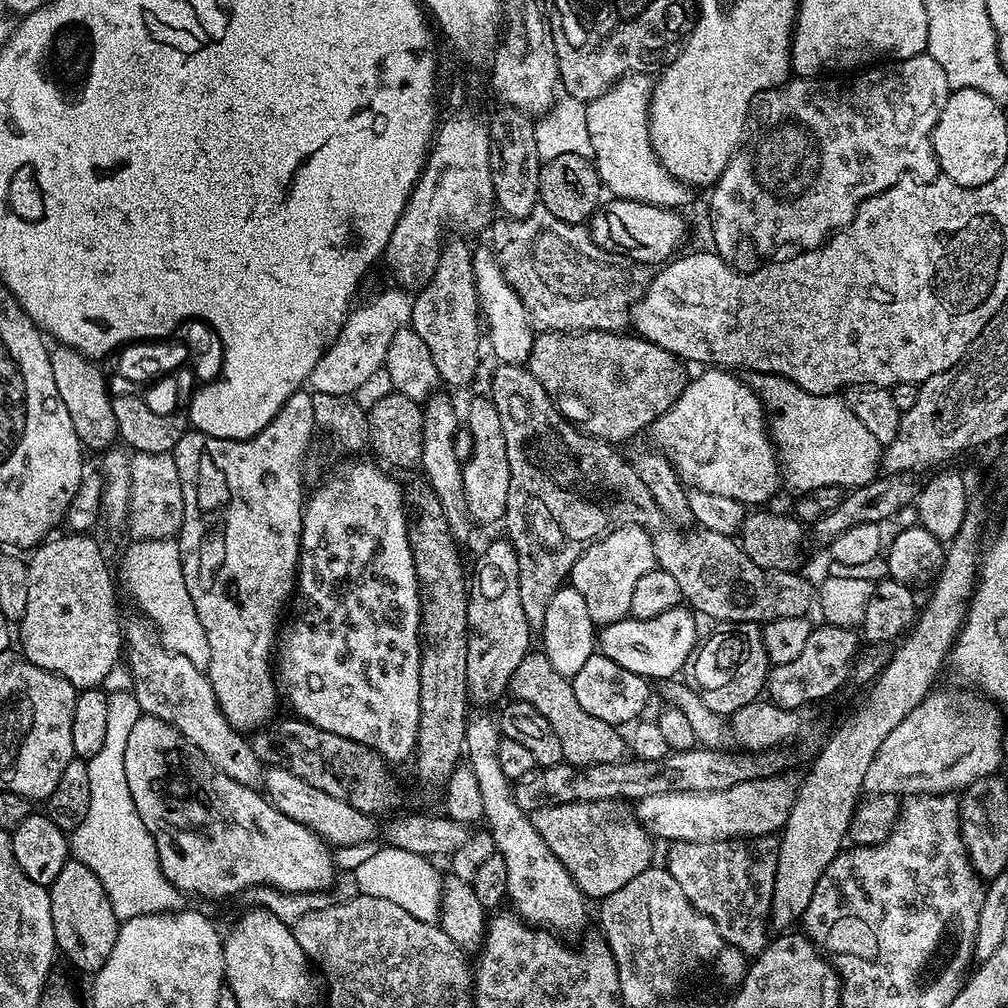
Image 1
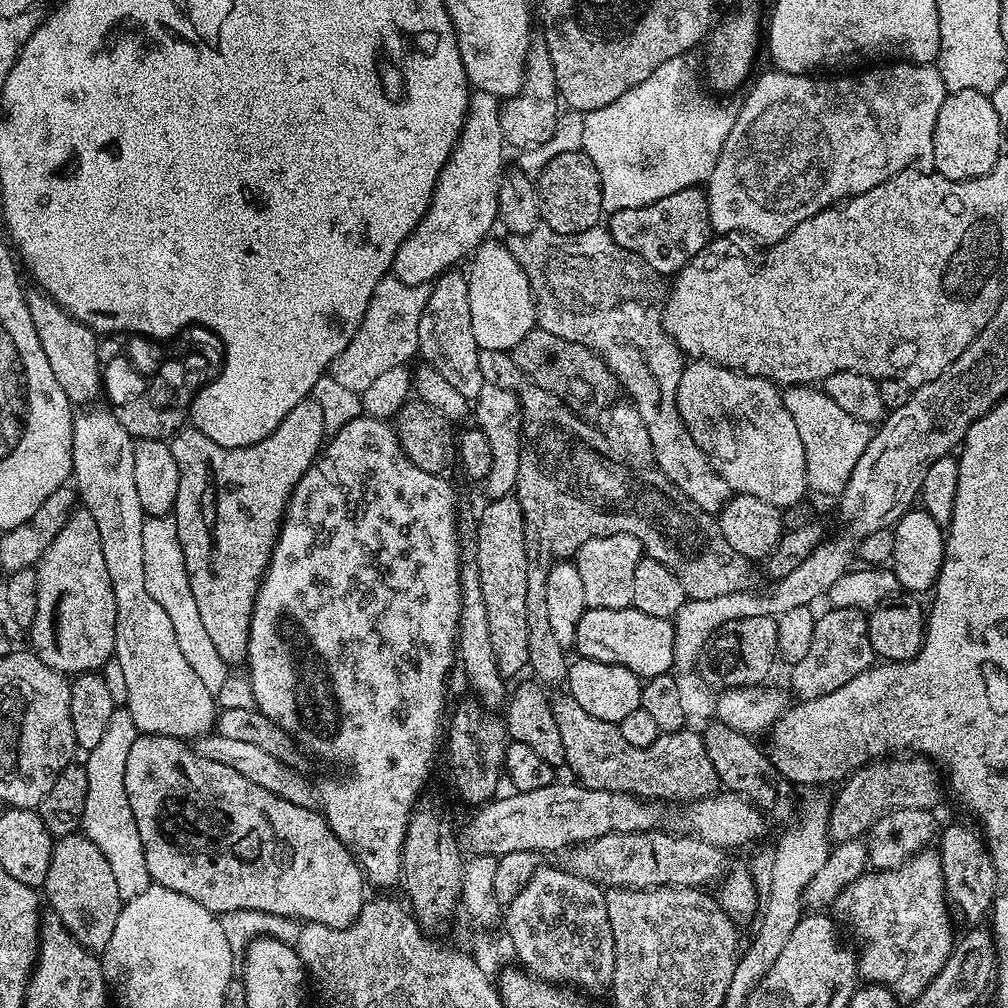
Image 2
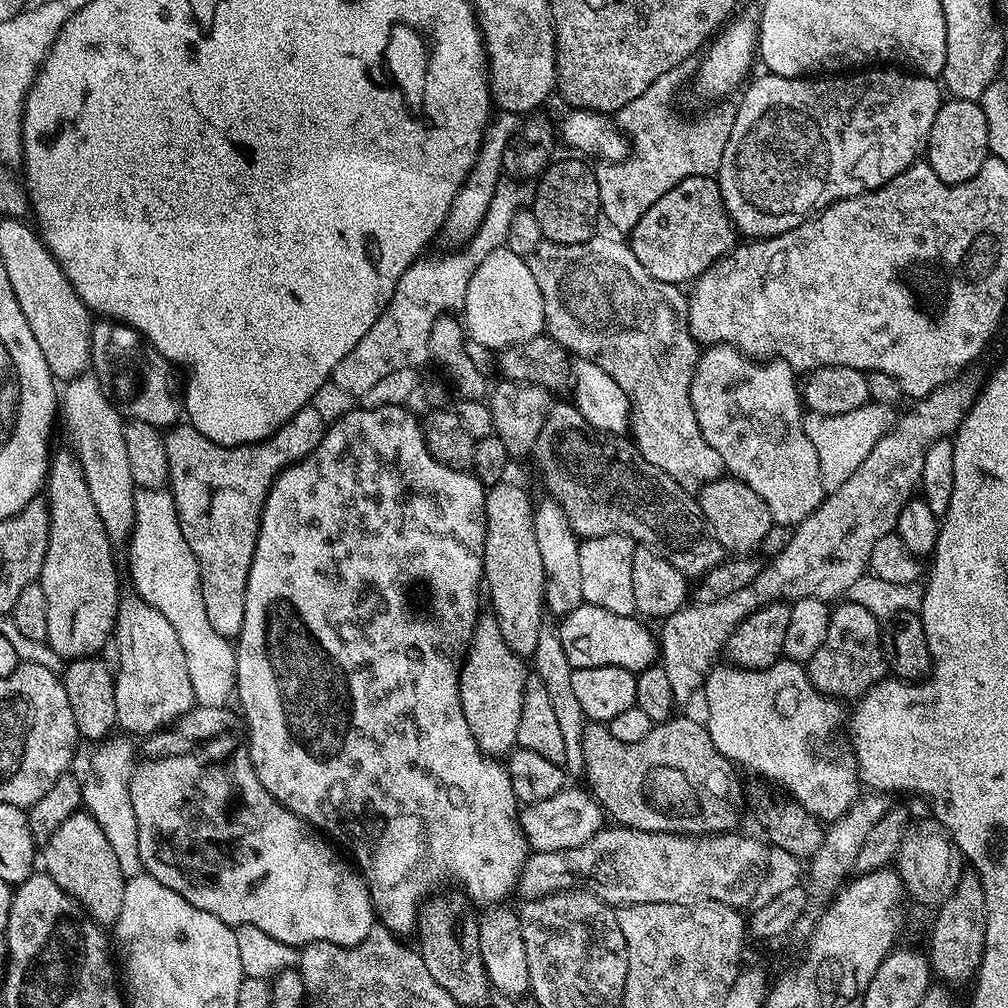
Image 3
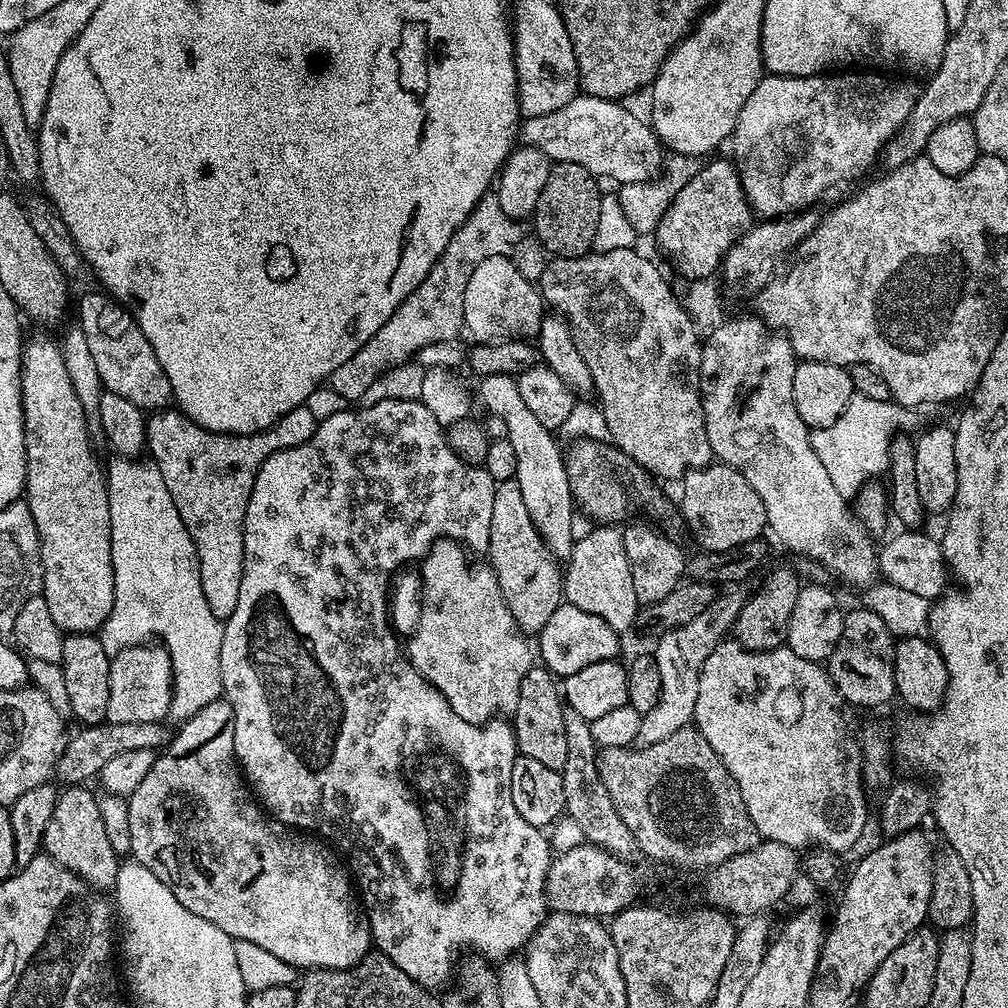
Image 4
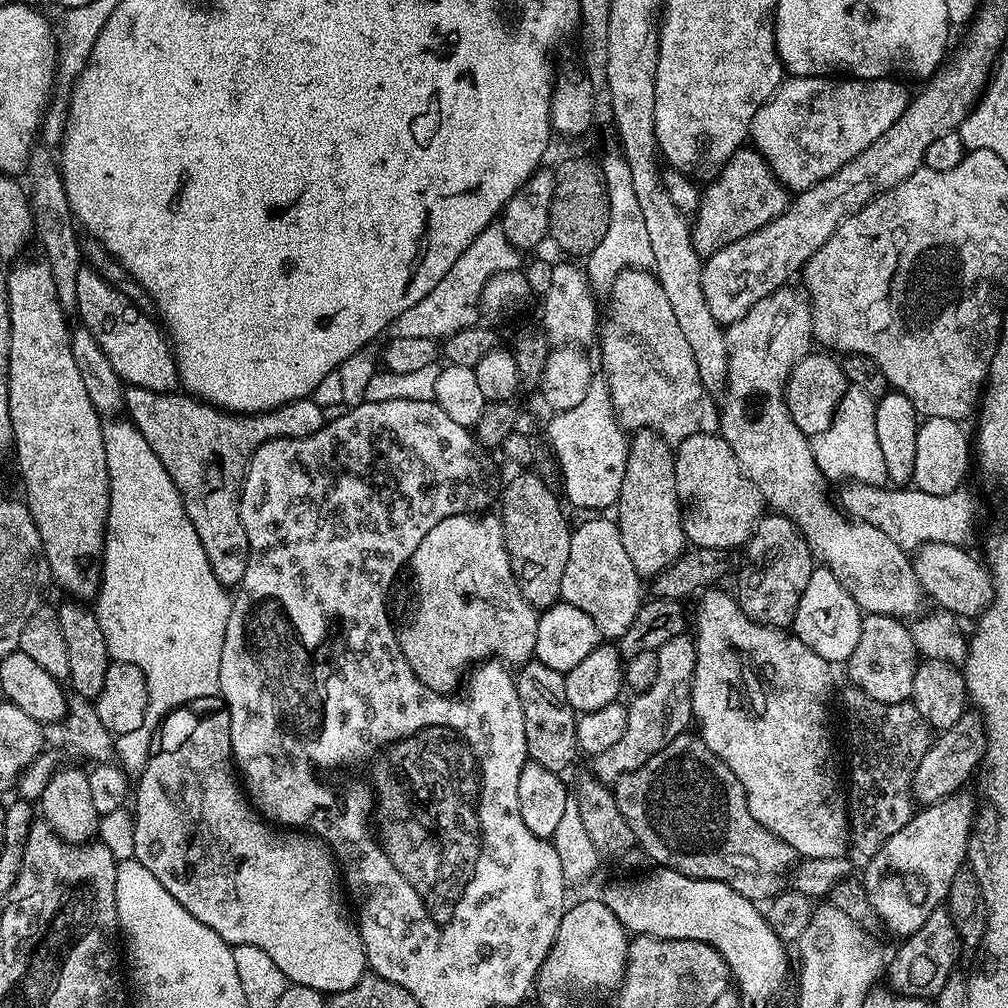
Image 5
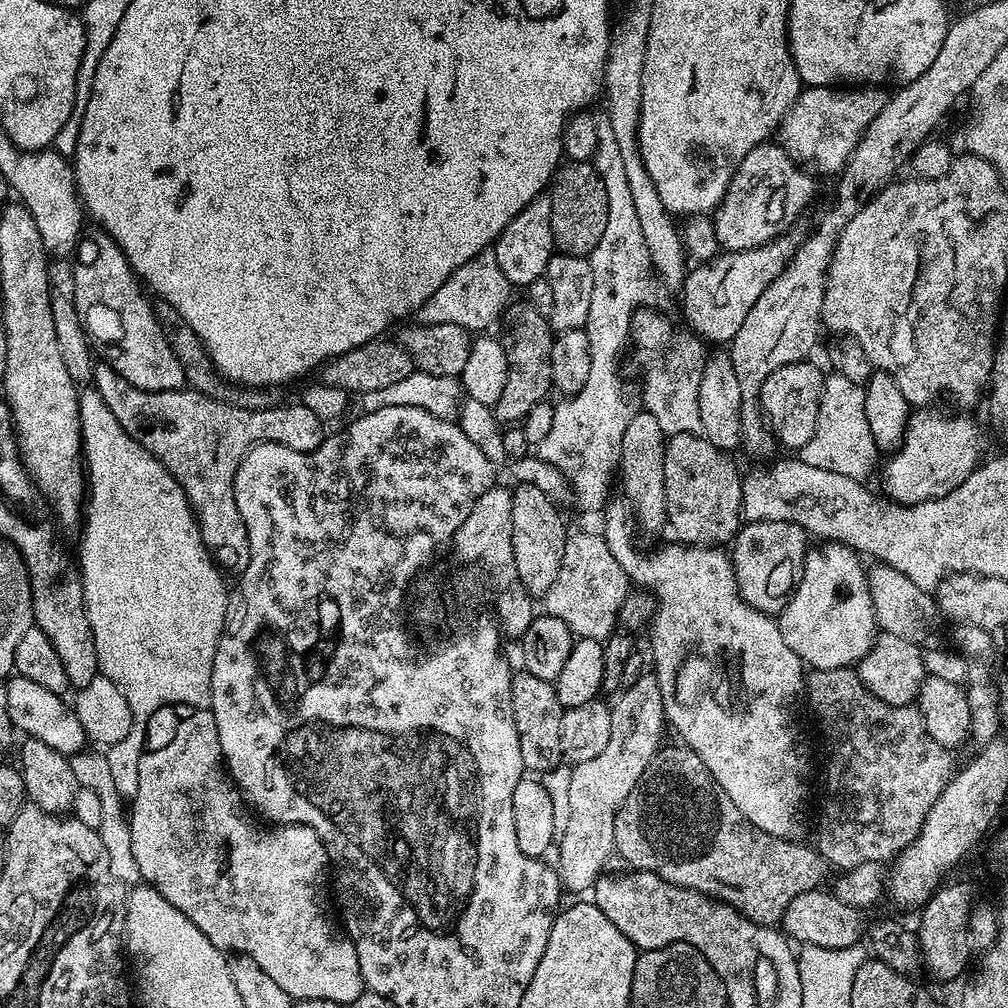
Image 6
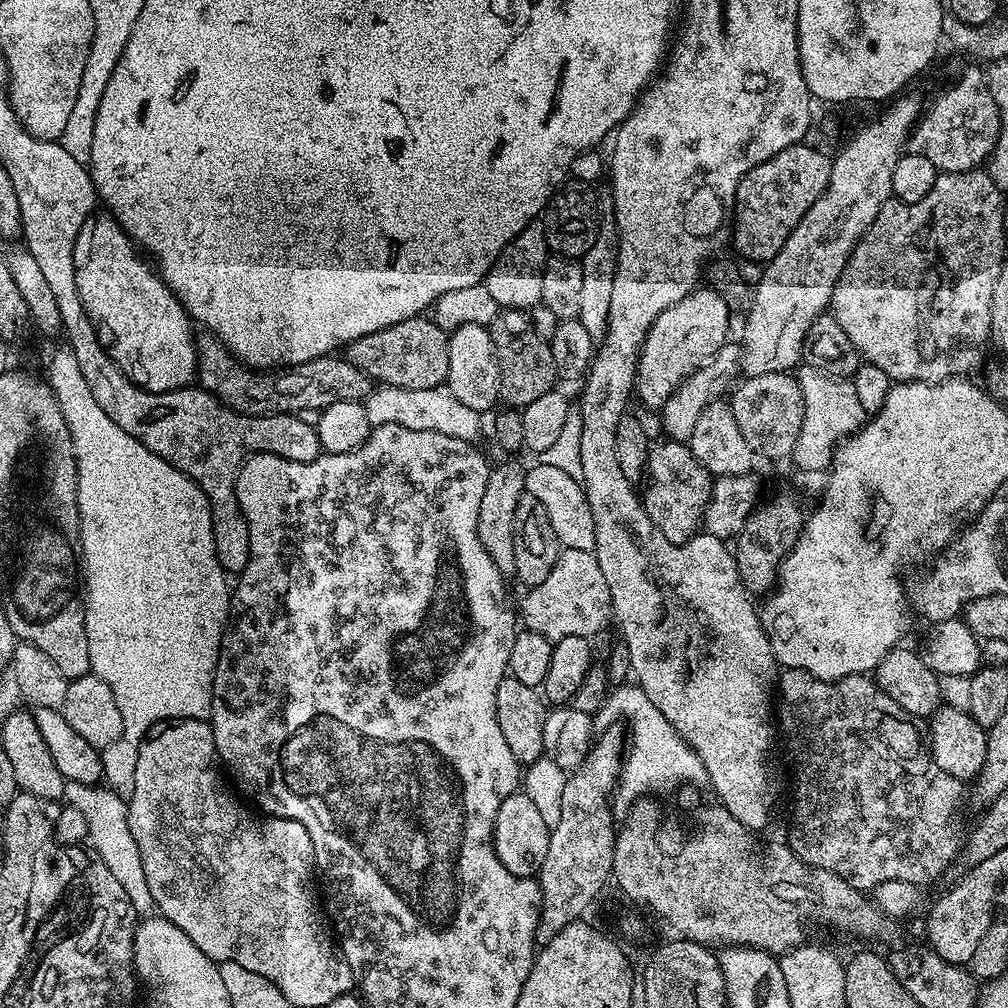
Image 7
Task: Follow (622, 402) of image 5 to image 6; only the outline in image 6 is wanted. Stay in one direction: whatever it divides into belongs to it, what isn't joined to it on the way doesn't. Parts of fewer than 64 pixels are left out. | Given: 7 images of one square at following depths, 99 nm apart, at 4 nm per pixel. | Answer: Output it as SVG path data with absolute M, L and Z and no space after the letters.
M639 307L632 316L630 344L636 347L636 360L644 367L644 404L643 411L658 418L658 426L666 434L678 432L695 433L698 428L696 419L696 399L698 382L706 359L705 353L692 352L684 340L676 340L672 324L656 312L655 307Z

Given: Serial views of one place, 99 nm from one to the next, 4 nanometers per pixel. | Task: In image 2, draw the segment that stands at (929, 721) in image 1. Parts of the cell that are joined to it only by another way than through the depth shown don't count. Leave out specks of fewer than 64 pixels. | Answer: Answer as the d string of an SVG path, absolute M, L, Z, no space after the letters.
M896 758L869 762L839 785L840 793L836 796L836 802L831 803L828 817L828 834L833 841L859 840L879 816L899 808L935 809L935 804L940 800L940 784L942 788L942 776L937 765L928 758L892 759Z

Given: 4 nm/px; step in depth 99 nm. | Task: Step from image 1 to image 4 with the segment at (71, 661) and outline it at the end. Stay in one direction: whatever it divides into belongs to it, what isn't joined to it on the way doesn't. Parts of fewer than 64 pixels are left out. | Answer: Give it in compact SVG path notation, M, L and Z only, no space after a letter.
M36 330L32 337L25 339L22 344L20 357L20 401L24 411L24 441L26 442L26 482L24 483L23 499L29 504L30 514L34 518L34 526L40 539L40 565L44 571L44 586L42 595L46 606L50 606L50 614L54 622L65 634L77 632L95 633L106 622L110 610L114 606L114 566L110 558L110 502L108 501L108 481L102 460L96 457L92 449L92 440L88 437L88 420L82 402L78 402L78 394L74 394L74 382L70 382L70 373L66 370L64 356L60 353L60 345L47 336L47 331Z

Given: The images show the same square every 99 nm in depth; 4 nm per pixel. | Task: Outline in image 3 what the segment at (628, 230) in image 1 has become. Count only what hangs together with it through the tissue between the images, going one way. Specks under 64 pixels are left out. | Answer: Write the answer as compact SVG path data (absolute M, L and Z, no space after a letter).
M715 175L686 178L672 190L667 190L666 194L654 202L646 210L646 214L638 219L630 233L630 247L634 258L638 258L638 262L642 262L642 266L646 266L646 271L654 274L658 282L677 286L691 285L709 266L728 255L737 243L738 233L728 217L728 211L722 200L720 182Z

